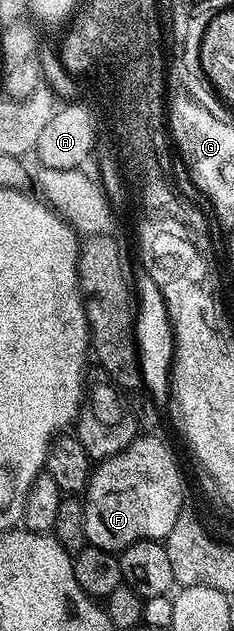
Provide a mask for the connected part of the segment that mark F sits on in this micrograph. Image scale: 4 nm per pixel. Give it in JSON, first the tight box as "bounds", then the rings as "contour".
{"bounds":[81,434,185,553],"contour":[[[140,434],[125,450],[92,470],[81,499],[90,546],[118,553],[142,539],[166,540],[185,503],[179,463],[159,438],[158,434]]]}

